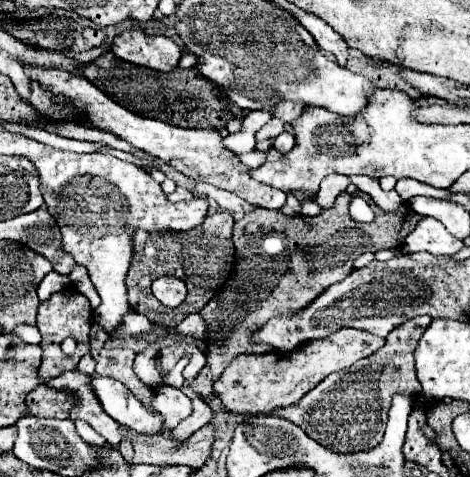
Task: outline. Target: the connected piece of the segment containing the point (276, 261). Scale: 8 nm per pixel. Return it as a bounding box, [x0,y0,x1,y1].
[188,191,418,401]

